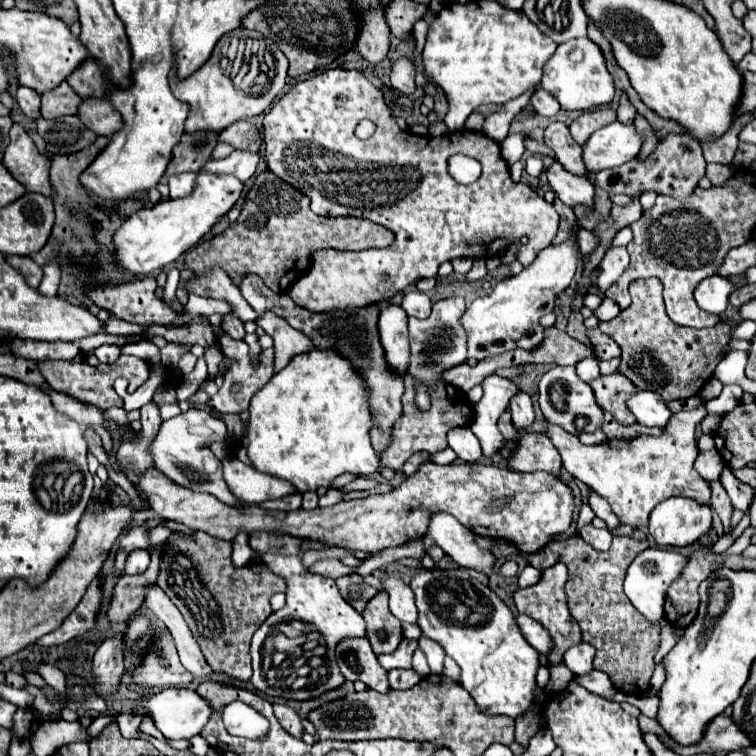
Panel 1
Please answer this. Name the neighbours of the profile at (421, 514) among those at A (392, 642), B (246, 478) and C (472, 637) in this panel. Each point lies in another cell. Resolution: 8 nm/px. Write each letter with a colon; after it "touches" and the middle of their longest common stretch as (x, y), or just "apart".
A: apart
B: touches (251, 503)
C: apart

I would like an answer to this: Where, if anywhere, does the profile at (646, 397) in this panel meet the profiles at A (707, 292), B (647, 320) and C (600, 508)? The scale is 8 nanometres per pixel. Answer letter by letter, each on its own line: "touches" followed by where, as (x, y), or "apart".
A: apart
B: touches (653, 391)
C: apart

